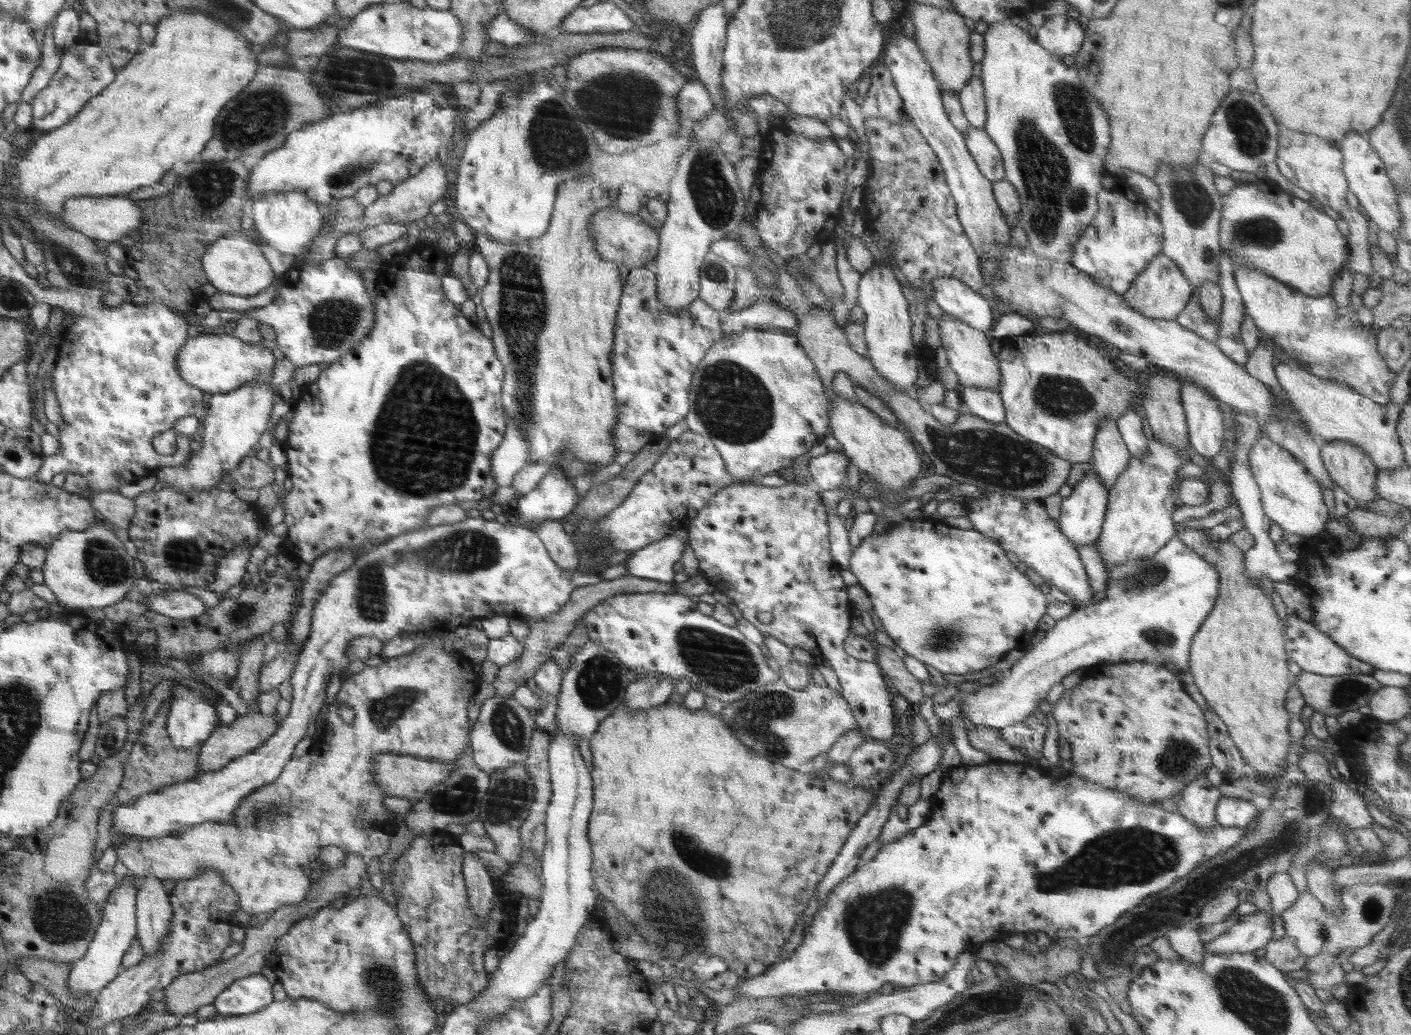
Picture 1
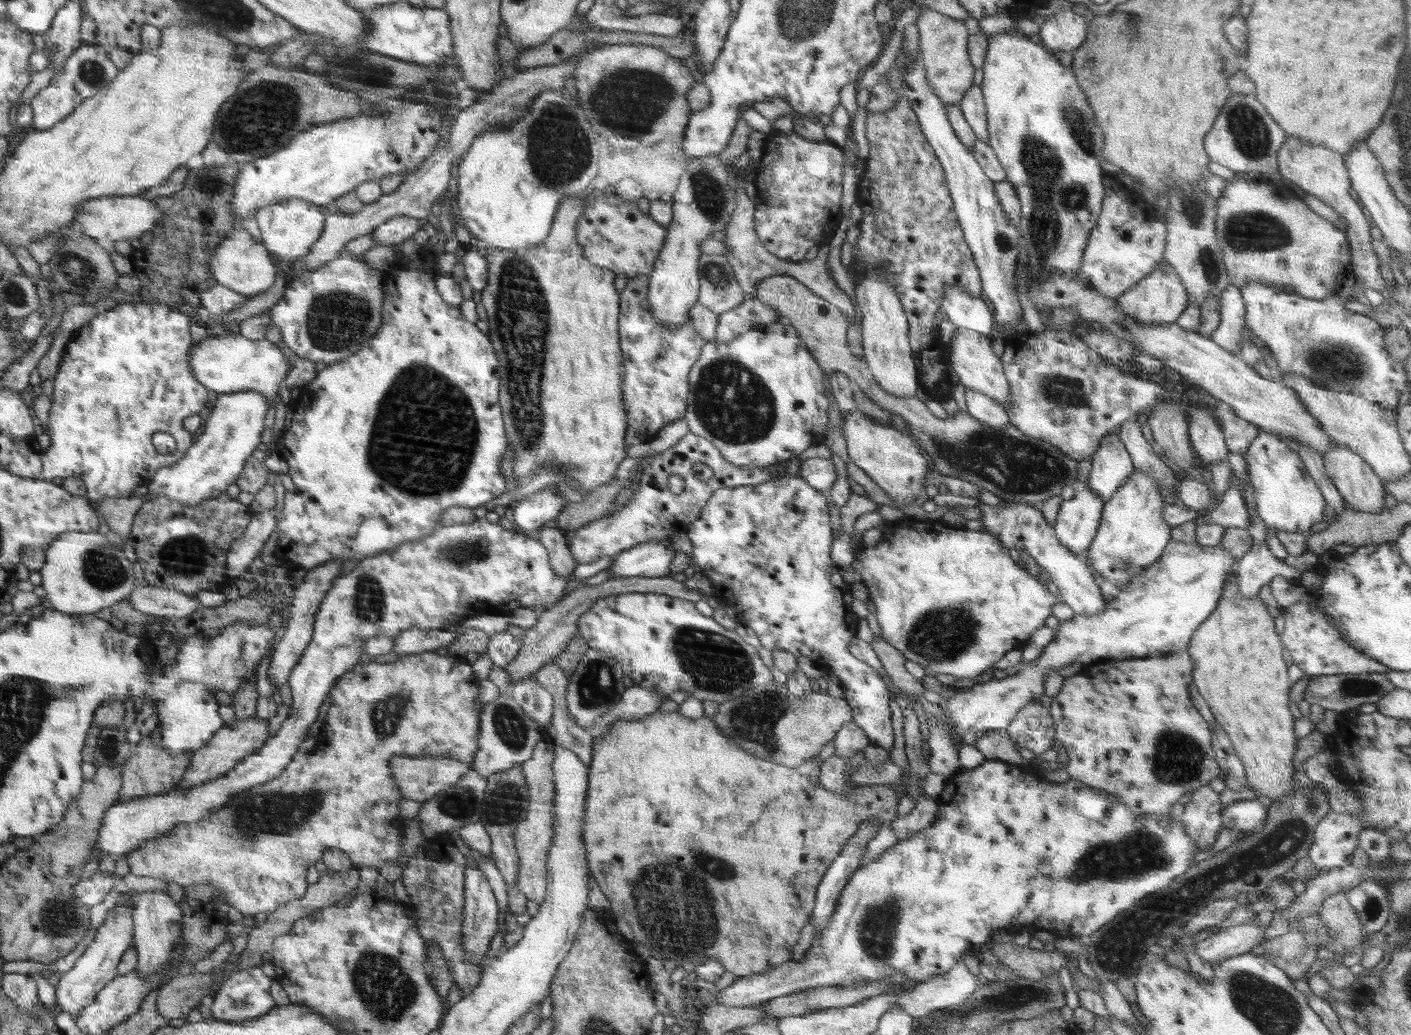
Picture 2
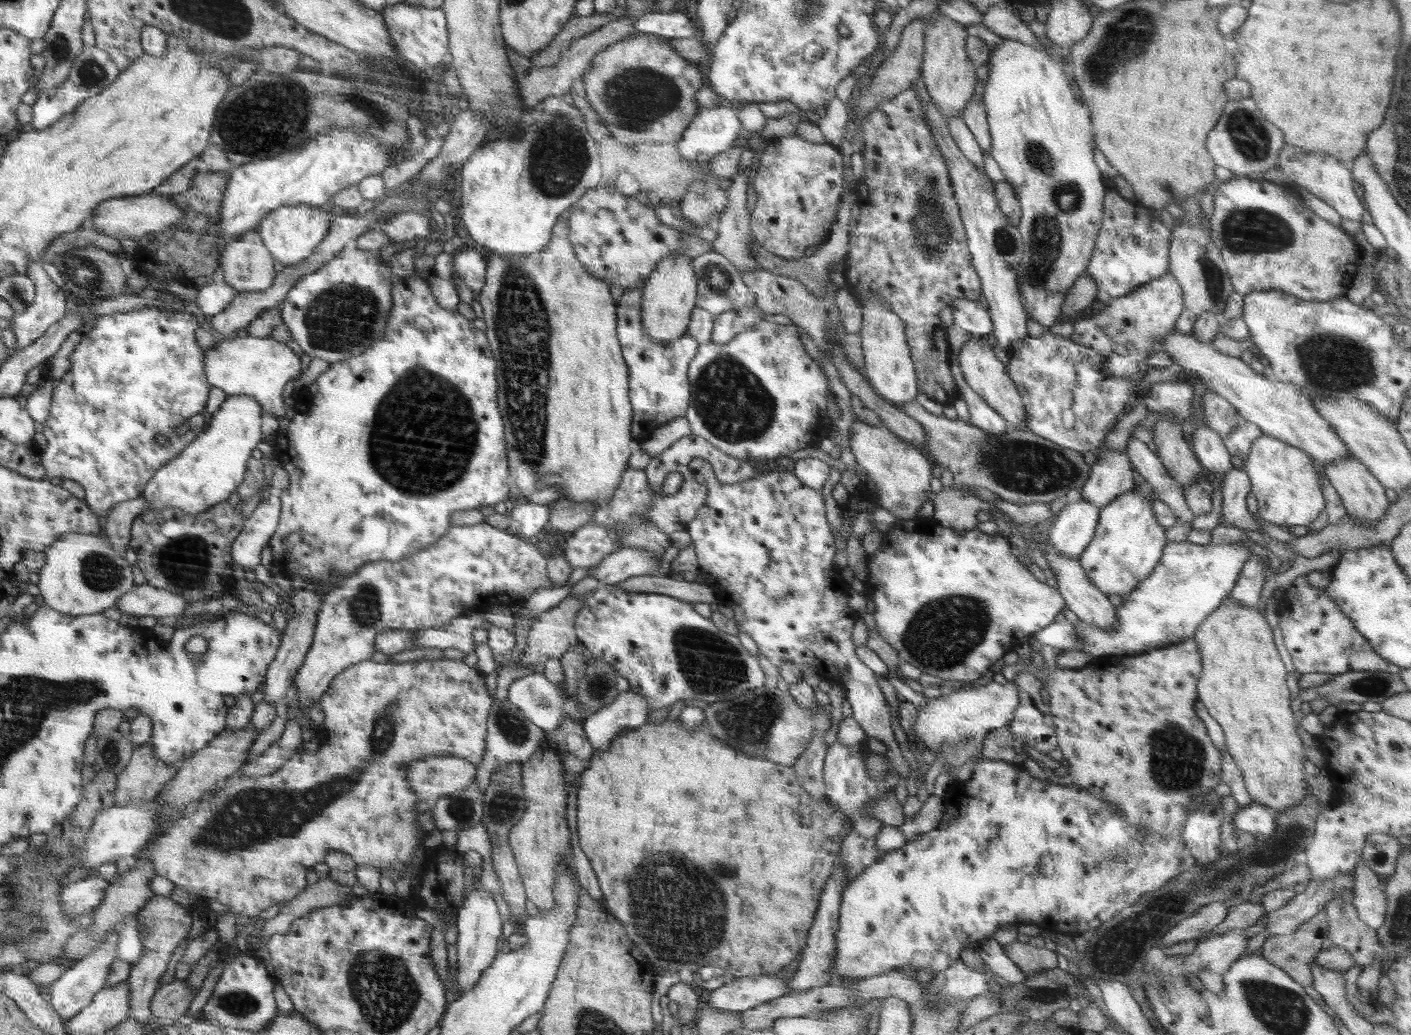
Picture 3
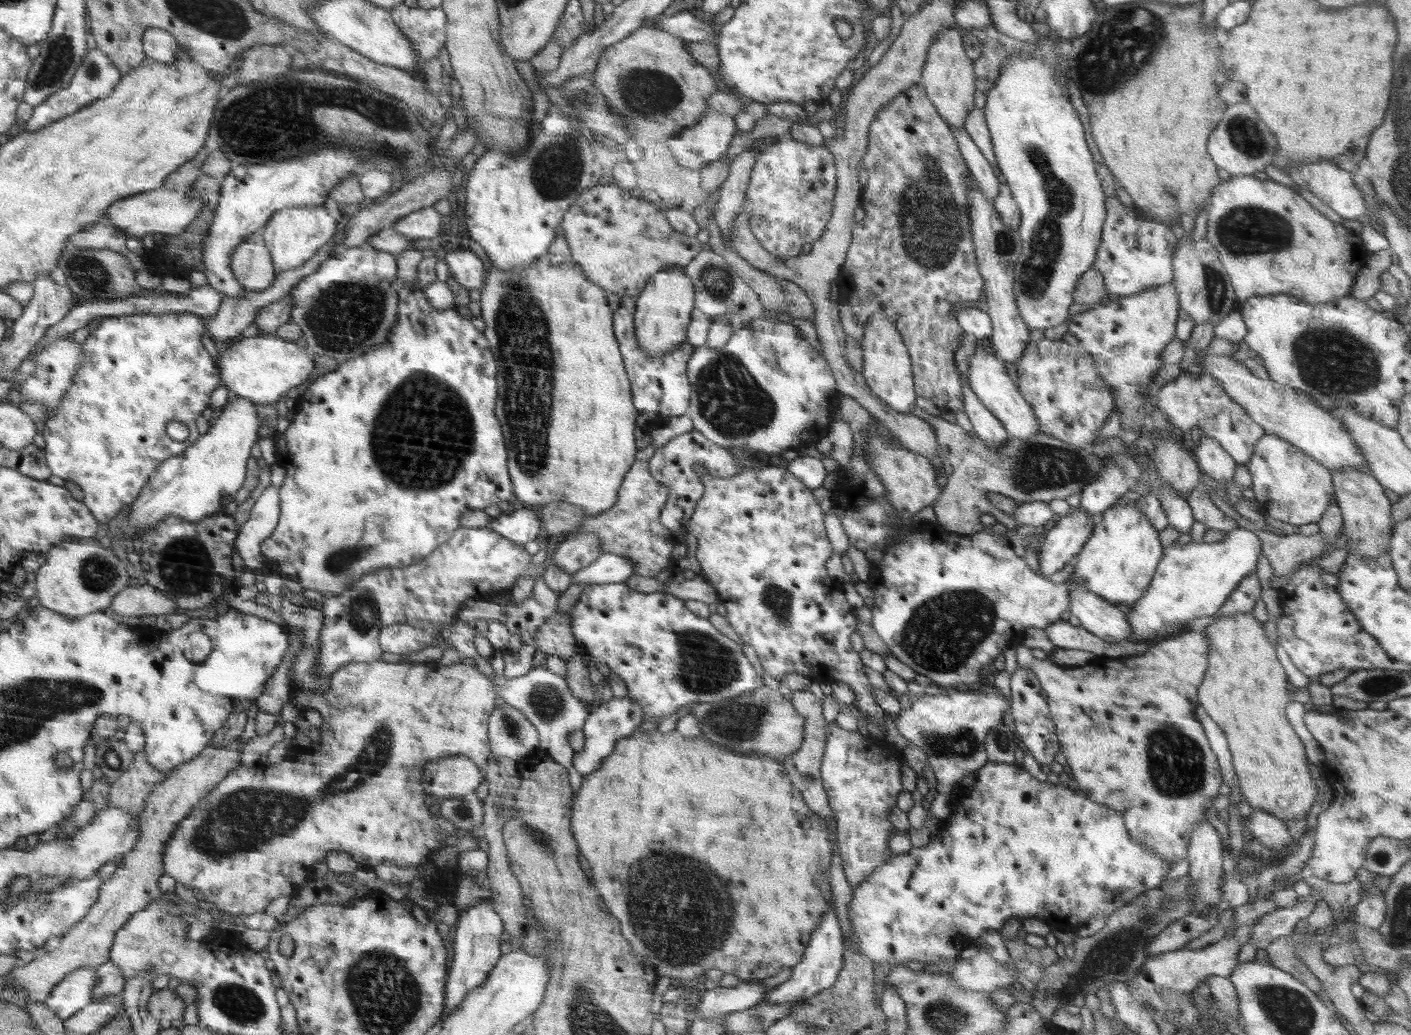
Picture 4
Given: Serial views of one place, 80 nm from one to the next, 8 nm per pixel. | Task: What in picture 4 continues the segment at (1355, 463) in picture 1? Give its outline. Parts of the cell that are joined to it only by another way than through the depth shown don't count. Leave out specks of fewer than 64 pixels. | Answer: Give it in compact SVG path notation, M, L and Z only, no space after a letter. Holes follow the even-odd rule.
M1352 468L1331 470L1334 496L1342 511L1343 528L1347 536L1348 553L1361 557L1374 557L1389 552L1389 538L1392 534L1391 500L1385 495L1383 487L1370 473Z

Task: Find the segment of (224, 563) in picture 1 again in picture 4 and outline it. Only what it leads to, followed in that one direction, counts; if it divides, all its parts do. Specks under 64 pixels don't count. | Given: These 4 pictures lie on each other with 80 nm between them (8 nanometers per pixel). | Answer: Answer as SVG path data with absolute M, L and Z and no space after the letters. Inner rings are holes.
M271 484L252 507L250 517L242 525L239 538L236 539L236 550L248 568L254 570L263 566L261 545L274 534L280 514L279 489Z

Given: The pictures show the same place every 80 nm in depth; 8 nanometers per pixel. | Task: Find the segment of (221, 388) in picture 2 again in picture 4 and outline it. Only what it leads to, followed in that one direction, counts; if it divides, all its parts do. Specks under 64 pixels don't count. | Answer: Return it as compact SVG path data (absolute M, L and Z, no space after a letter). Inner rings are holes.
M258 335L231 342L227 350L216 356L216 368L220 369L220 385L238 397L258 405L272 405L288 388L306 382L308 374L314 370L314 362L308 356L308 349L298 348L294 341L282 340L275 335Z

